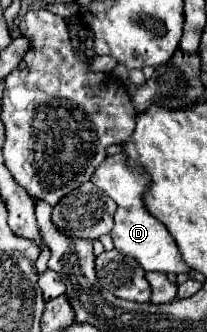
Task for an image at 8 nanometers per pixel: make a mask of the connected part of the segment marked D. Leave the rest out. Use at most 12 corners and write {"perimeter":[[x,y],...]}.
{"perimeter":[[108,156],[92,184],[118,204],[114,248],[146,272],[190,272],[146,210],[144,172]]}

